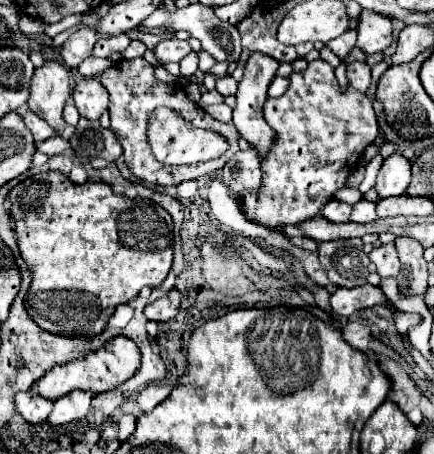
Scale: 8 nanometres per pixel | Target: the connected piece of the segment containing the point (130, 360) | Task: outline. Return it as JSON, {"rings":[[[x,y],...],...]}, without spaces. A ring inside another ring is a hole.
{"rings":[[[120,335],[120,337],[112,339],[112,347],[100,345],[96,351],[88,353],[86,357],[80,357],[80,359],[74,359],[74,361],[68,361],[68,363],[62,363],[62,365],[56,365],[54,369],[50,369],[36,383],[36,391],[50,401],[66,395],[74,389],[88,389],[92,393],[104,393],[104,391],[110,391],[110,389],[122,385],[124,381],[128,381],[136,373],[138,365],[140,365],[138,347],[128,337]]]}

